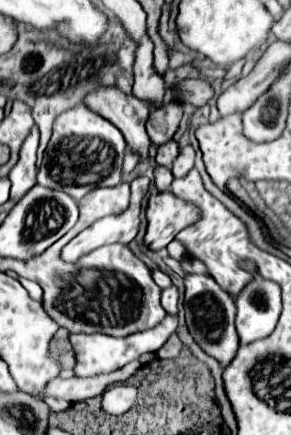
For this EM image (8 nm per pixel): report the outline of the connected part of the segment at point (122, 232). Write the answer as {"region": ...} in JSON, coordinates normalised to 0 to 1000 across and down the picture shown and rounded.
{"region":[[[502,405],[454,414],[447,418],[454,455],[447,455],[440,483],[405,492],[405,497],[344,501],[316,520],[302,520],[289,533],[275,533],[254,552],[241,552],[220,566],[220,593],[261,602],[289,584],[302,584],[357,561],[392,561],[392,556],[440,561],[440,556],[454,556],[474,538],[481,464],[488,464],[495,446],[509,441],[509,423],[515,423],[515,414]]]}

